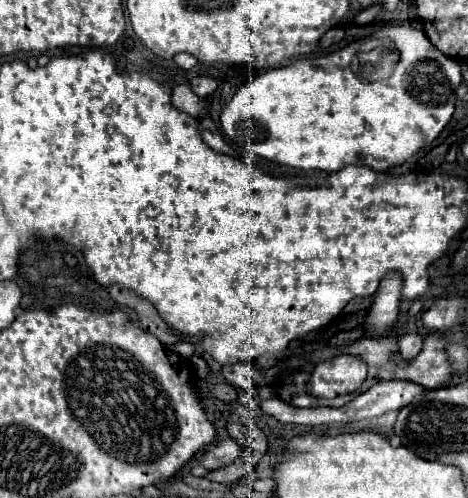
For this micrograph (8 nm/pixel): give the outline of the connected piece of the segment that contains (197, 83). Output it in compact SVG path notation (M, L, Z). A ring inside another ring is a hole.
M197 76L197 78L193 78L193 80L189 82L189 86L191 86L191 90L193 90L197 96L209 96L209 94L213 94L213 92L215 92L217 82L215 82L213 78Z

